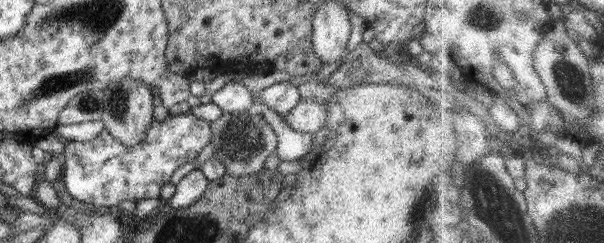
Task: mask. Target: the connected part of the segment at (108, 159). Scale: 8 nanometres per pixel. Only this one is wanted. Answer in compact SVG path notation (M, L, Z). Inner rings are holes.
M190 111L175 116L169 114L162 121L154 119L136 147L126 147L104 129L94 140L70 141L59 154L64 188L73 199L97 210L108 207L115 210L124 200L158 198L162 186L170 183L172 174L187 162L195 161L210 138L210 123Z

